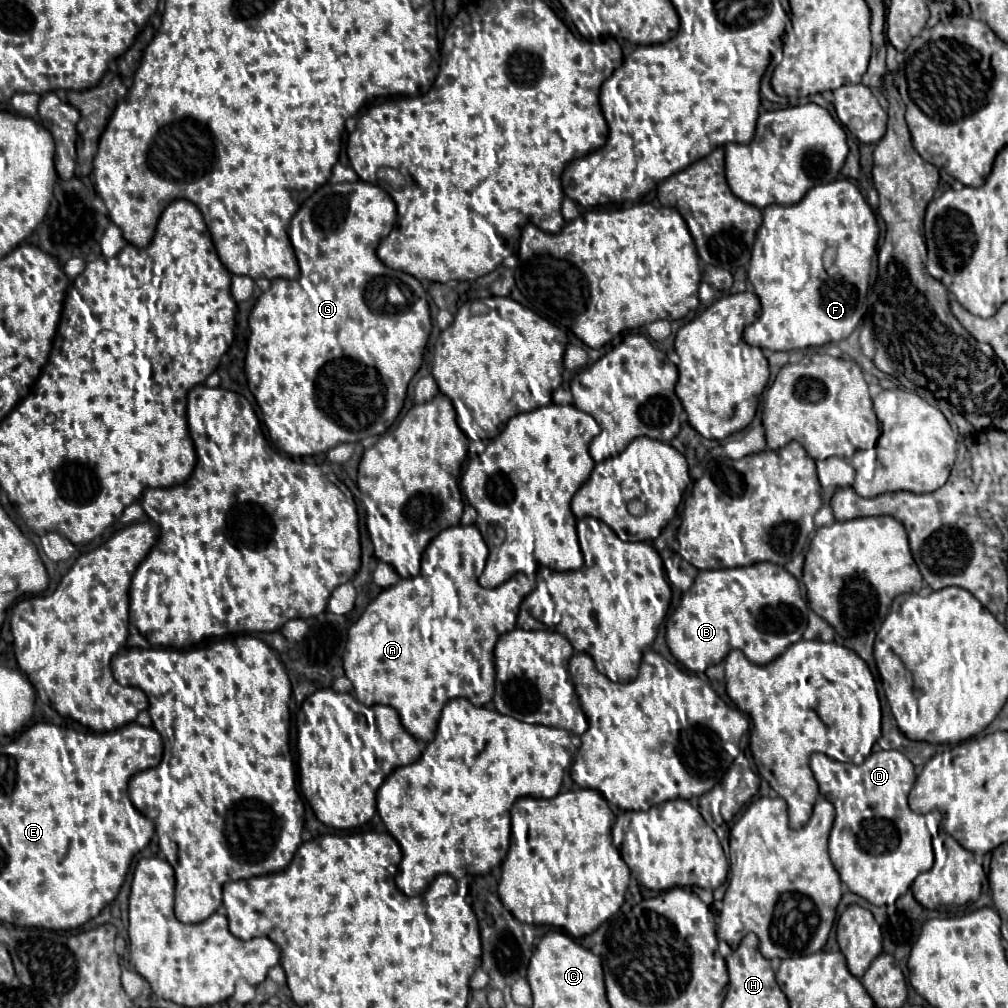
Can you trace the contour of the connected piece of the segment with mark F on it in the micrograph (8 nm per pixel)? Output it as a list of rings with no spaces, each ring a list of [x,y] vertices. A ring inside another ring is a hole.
[[[837,179],[825,185],[817,185],[797,205],[769,205],[763,211],[763,225],[757,231],[749,261],[749,281],[761,301],[761,317],[757,323],[745,329],[745,341],[769,351],[793,351],[805,347],[821,347],[837,343],[853,333],[865,315],[865,295],[869,288],[872,259],[877,252],[879,225],[865,203],[860,188],[849,179]],[[839,203],[847,203],[847,209],[839,209]]]

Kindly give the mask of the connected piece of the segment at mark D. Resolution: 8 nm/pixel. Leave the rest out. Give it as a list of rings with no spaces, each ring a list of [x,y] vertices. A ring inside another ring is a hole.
[[[901,751],[871,753],[860,765],[839,763],[823,753],[813,753],[811,769],[823,799],[831,801],[835,807],[829,857],[835,863],[841,881],[849,891],[873,905],[895,904],[909,891],[917,875],[933,867],[932,840],[940,834],[938,811],[919,815],[909,807],[908,796],[917,778],[913,763]],[[866,819],[885,819],[885,823],[871,823],[871,839],[856,839]],[[849,828],[854,838],[849,837]]]

